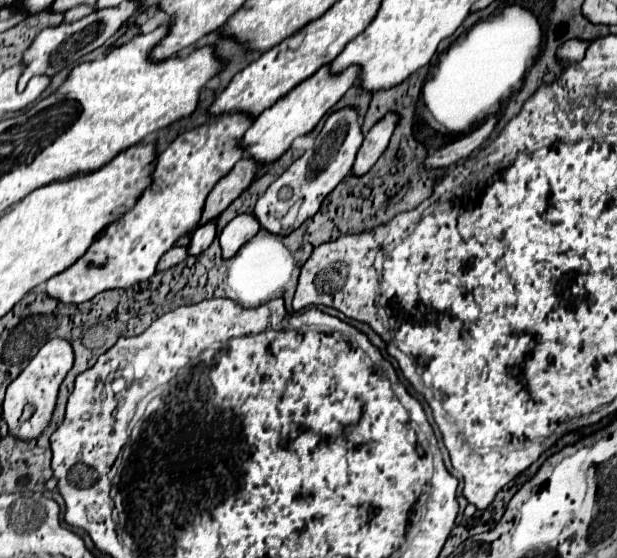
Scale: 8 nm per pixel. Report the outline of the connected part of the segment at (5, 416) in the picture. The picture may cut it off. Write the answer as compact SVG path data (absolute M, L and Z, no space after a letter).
M62 338L48 340L32 358L32 362L22 370L22 374L8 386L6 398L2 404L2 420L6 422L8 432L12 436L16 436L18 440L30 440L44 432L54 412L58 388L64 376L68 374L68 370L72 368L72 362L74 362L74 354L68 340L62 340Z

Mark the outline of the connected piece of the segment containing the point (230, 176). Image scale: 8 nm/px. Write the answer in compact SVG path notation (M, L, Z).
M242 158L236 162L232 172L228 172L208 194L198 226L204 226L208 220L216 220L230 206L230 202L234 202L250 186L250 182L260 170L256 166L258 164L254 164L250 158Z

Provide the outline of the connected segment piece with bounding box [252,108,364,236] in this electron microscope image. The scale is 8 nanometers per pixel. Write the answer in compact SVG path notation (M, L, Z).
M344 108L330 114L324 128L316 136L314 146L306 150L294 164L290 164L288 170L280 178L276 178L258 198L252 214L256 216L260 226L278 236L288 236L290 232L300 228L310 216L318 212L322 200L350 172L362 140L364 136L360 130L360 118L354 108Z

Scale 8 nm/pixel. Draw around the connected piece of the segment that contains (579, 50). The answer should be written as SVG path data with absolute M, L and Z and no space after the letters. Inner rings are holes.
M568 40L564 42L560 48L558 48L558 56L564 64L570 64L570 62L576 62L576 60L582 60L584 58L584 52L586 52L586 42L582 40Z

